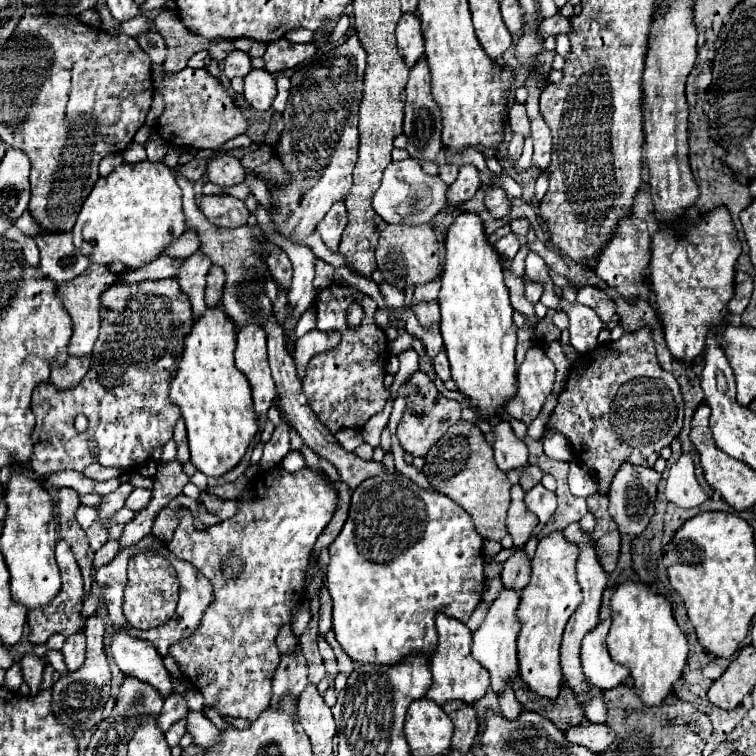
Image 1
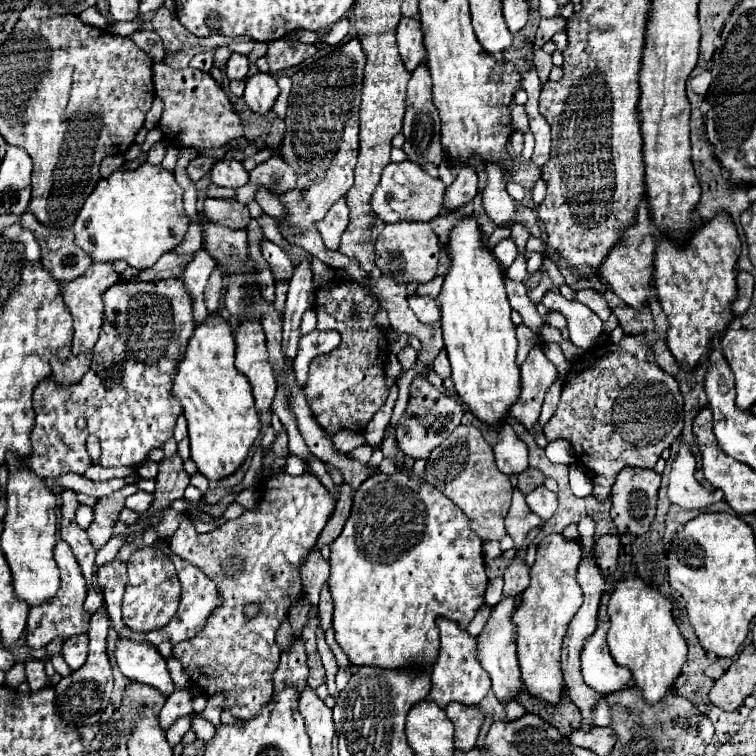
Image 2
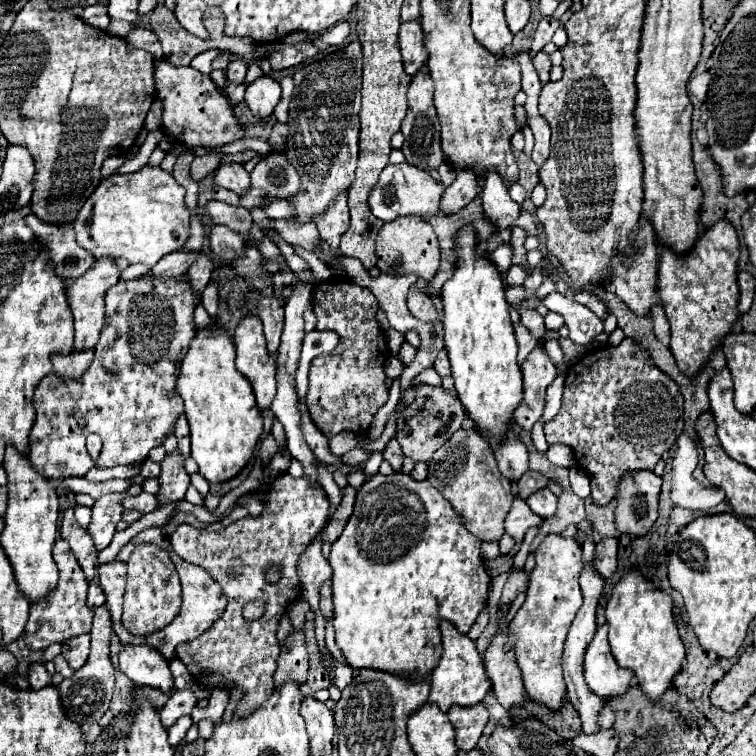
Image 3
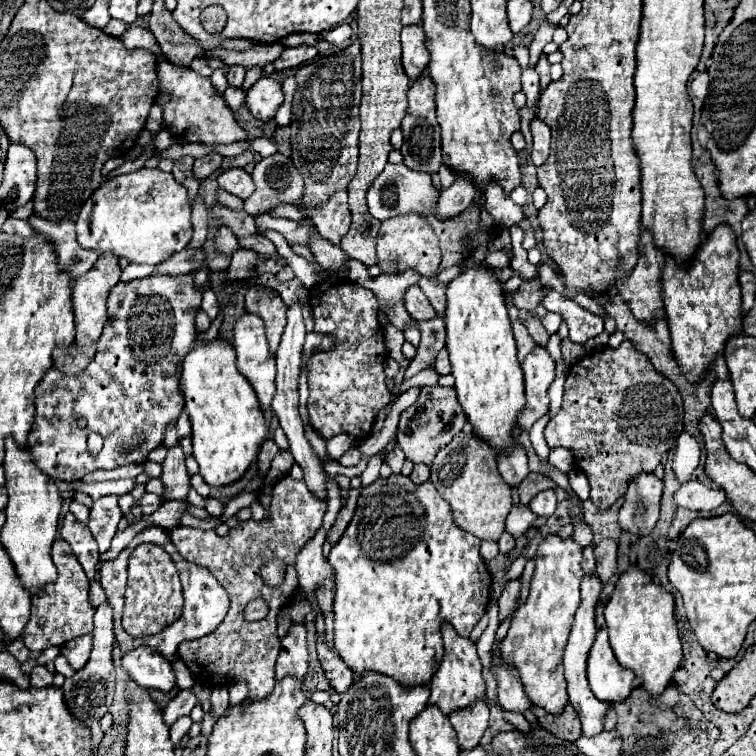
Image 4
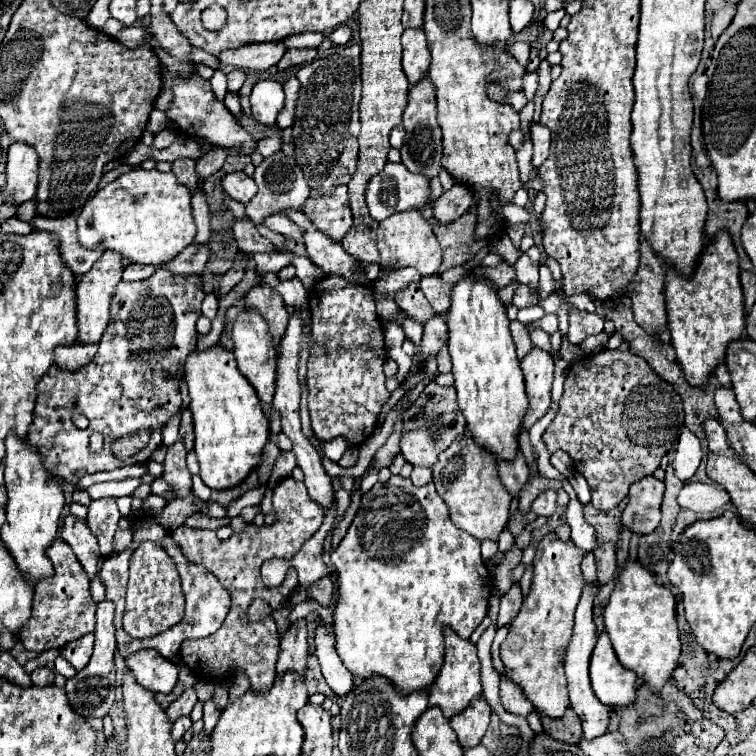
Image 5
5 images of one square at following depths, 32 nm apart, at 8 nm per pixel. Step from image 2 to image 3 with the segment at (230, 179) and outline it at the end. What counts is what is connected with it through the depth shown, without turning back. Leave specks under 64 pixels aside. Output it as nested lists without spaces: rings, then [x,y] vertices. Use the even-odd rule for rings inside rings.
[[[220,164],[216,170],[214,170],[214,184],[220,186],[220,188],[228,188],[228,190],[234,190],[234,192],[244,192],[250,184],[248,180],[248,172],[244,170],[244,166],[240,164]]]

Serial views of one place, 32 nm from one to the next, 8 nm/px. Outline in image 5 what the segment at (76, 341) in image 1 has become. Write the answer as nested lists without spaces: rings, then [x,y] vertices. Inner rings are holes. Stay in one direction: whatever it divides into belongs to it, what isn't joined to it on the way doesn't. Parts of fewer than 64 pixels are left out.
[[[106,250],[96,260],[92,270],[78,278],[78,282],[76,282],[76,324],[78,324],[78,342],[80,344],[94,344],[100,340],[100,336],[102,336],[108,320],[110,320],[110,314],[108,314],[110,296],[122,278],[122,270],[124,270],[122,268],[122,256],[118,252]]]

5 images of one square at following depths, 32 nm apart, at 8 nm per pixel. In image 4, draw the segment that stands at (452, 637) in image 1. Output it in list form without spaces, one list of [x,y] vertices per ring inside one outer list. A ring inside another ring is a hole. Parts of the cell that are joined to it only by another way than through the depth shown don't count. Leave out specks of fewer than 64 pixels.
[[[442,624],[442,638],[444,638],[444,658],[430,680],[430,704],[436,704],[444,714],[466,708],[486,696],[486,682],[482,676],[482,662],[476,654],[476,644],[470,638],[460,636],[452,624]]]

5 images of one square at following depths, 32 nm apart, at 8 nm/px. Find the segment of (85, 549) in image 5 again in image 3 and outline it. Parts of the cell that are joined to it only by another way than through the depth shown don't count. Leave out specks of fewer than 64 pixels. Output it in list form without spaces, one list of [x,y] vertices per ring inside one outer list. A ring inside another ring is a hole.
[[[66,492],[64,500],[66,500],[66,510],[64,510],[62,522],[60,522],[60,536],[70,544],[78,564],[82,566],[82,570],[86,574],[86,580],[92,582],[92,578],[96,576],[96,556],[98,556],[98,550],[94,548],[92,538],[88,536],[88,532],[84,528],[80,528],[76,518],[74,518],[74,506],[76,506],[74,494]]]

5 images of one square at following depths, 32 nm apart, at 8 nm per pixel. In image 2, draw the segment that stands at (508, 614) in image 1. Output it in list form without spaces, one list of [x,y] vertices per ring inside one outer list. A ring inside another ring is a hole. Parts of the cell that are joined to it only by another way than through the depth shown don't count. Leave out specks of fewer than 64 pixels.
[[[502,596],[502,600],[496,606],[492,606],[488,622],[484,624],[482,632],[476,636],[476,656],[484,666],[484,670],[490,674],[492,690],[500,702],[516,698],[518,690],[522,688],[520,668],[516,660],[516,624],[512,620],[512,614],[516,610],[516,598],[518,596]]]

